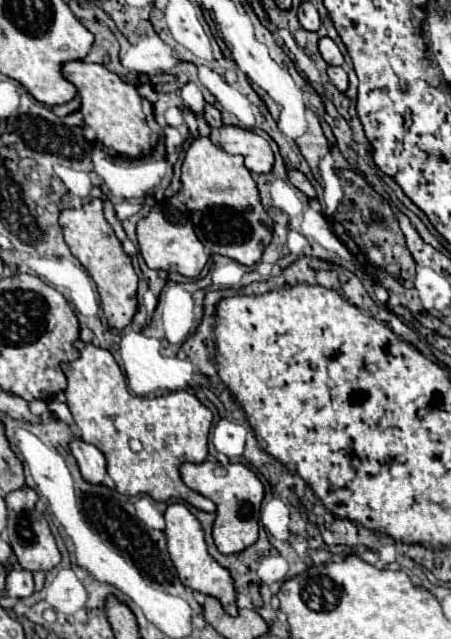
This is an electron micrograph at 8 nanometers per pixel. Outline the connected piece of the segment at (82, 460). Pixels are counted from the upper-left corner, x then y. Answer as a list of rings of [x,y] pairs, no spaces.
[[[73,438],[69,442],[69,448],[71,448],[71,454],[75,456],[75,460],[79,464],[81,476],[91,484],[101,484],[105,474],[107,474],[103,452],[99,448],[95,448],[93,444],[83,442],[81,438]]]

